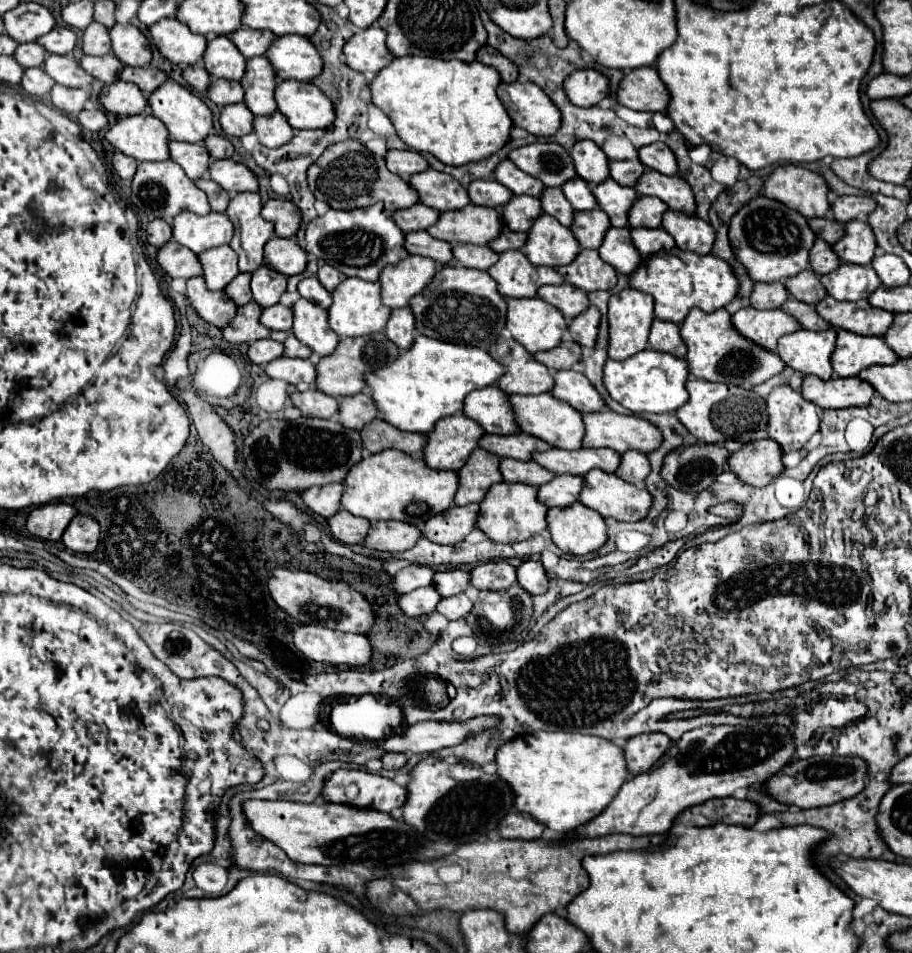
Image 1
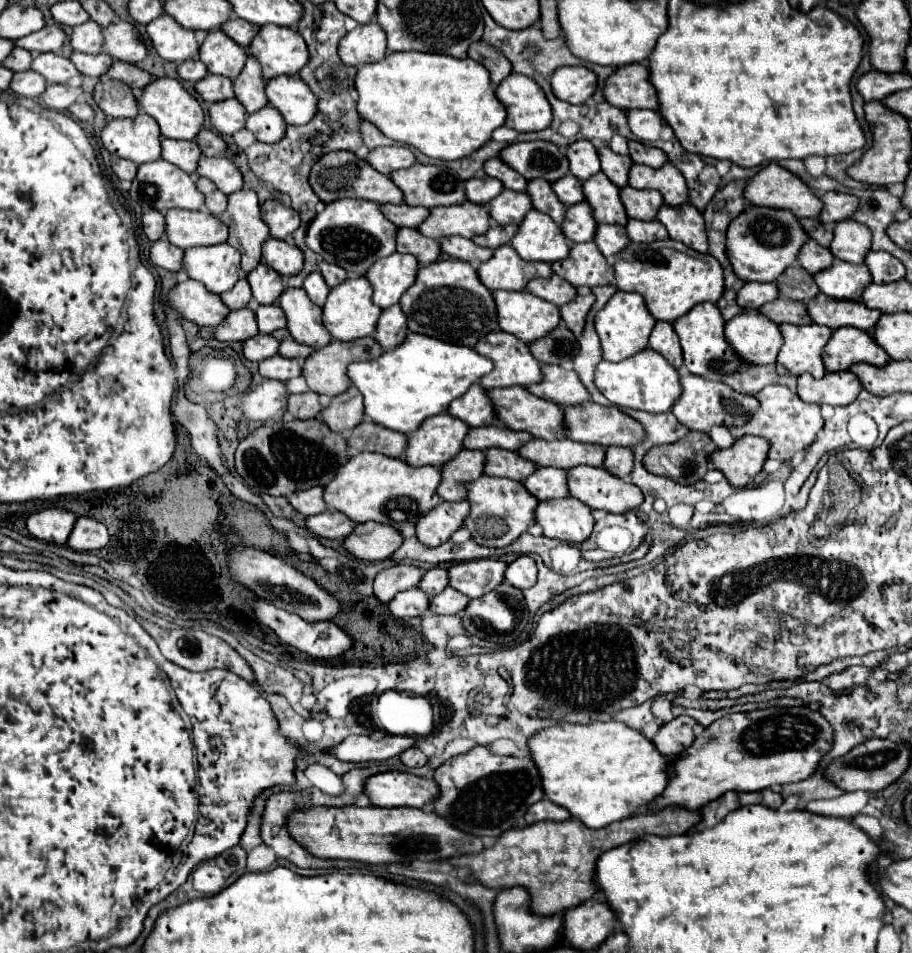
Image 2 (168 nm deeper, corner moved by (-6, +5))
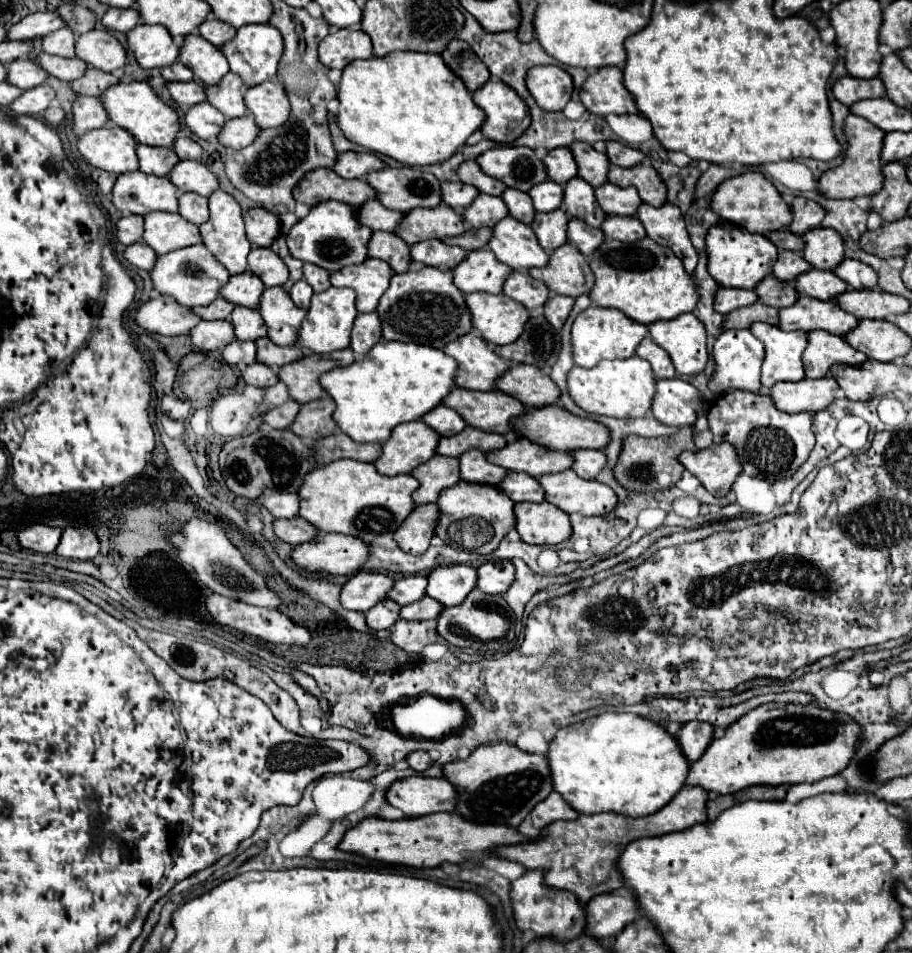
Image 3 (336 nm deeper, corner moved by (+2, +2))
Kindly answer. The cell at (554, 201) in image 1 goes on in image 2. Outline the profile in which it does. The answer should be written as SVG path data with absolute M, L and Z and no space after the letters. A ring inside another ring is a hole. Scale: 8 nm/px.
M531 180L527 184L527 194L529 194L535 210L551 216L553 222L561 224L561 220L565 216L565 206L561 206L557 196L553 196L551 184L547 180Z

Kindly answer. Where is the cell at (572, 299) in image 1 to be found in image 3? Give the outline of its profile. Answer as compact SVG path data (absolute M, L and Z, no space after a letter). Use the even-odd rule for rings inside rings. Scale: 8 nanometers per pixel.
M513 271L511 277L505 281L503 293L511 299L523 303L527 309L543 307L551 295L551 291L541 283L539 279L533 279L531 275L523 275L519 271Z

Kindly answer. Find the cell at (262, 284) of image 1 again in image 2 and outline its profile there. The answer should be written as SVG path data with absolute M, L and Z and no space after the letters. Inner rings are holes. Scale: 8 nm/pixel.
M259 264L253 272L249 272L247 282L251 286L253 298L259 304L273 304L283 292L281 276L273 272L273 268L269 268L267 264Z

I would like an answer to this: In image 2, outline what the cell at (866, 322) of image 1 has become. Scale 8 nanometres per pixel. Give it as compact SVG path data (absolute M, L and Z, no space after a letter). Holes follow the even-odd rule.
M817 294L809 304L807 304L807 314L815 324L823 324L831 330L843 328L843 326L853 326L865 332L871 332L877 320L881 318L881 312L865 308L861 302L853 300L833 300L825 294Z

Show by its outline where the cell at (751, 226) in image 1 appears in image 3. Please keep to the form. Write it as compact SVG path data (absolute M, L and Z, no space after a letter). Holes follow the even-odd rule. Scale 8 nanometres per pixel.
M719 223L707 233L707 269L711 277L721 287L739 287L739 289L755 289L761 279L773 273L773 263L777 259L779 249L771 243L769 237L749 233L743 227L735 227L733 223Z

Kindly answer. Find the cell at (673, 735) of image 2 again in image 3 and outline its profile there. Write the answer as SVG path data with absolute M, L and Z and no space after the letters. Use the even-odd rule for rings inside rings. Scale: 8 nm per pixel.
M687 721L673 737L677 737L681 753L689 761L697 761L713 737L713 725L703 721Z

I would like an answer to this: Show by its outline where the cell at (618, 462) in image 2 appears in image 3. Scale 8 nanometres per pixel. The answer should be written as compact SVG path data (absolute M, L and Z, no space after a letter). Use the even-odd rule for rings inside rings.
M579 449L573 453L573 471L583 479L595 479L605 467L605 453L599 449Z

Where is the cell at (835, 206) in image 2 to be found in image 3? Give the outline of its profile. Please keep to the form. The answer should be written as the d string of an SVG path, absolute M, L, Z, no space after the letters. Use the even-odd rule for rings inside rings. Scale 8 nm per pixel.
M795 197L791 209L793 209L793 223L789 225L789 231L797 235L803 235L805 231L819 227L825 217L825 209L819 203L805 197Z

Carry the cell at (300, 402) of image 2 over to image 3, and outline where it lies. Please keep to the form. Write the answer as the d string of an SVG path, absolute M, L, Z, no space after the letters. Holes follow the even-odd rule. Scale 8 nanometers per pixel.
M289 399L287 403L283 403L283 405L279 405L279 407L271 409L271 411L267 411L267 413L263 415L263 421L265 421L267 425L275 427L275 429L287 429L287 427L293 423L293 419L297 417L297 411L299 411L299 409L301 409L301 405L299 405L295 399Z

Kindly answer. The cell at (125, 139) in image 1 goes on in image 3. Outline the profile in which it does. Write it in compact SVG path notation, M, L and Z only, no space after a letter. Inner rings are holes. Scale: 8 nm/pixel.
M107 125L103 129L87 131L79 137L77 149L89 165L117 175L139 169L135 153L137 139L133 139L123 127Z

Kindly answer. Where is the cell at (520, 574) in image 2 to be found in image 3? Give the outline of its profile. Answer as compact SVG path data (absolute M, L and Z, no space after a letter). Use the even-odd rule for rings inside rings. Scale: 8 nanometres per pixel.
M491 561L481 565L479 569L479 583L477 587L489 595L503 595L513 583L515 567L511 561Z

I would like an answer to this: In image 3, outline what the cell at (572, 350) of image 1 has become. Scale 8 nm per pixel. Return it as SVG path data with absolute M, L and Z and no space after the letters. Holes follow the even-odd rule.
M537 315L529 319L521 339L503 347L495 347L495 353L511 363L529 363L549 373L553 363L557 363L557 355L561 353L561 335L549 325L549 321L543 315Z

